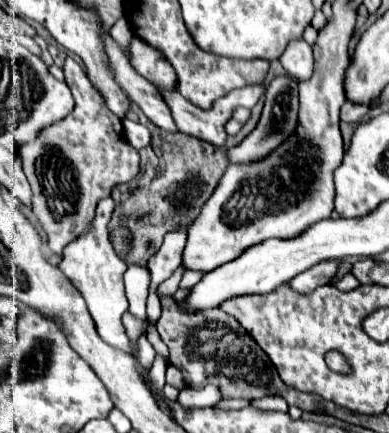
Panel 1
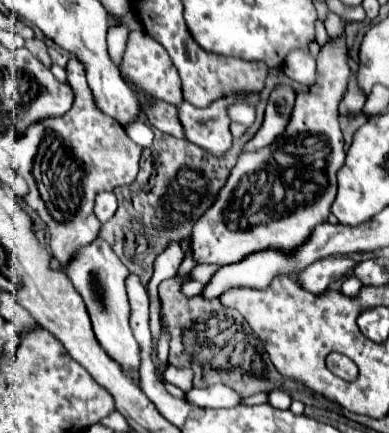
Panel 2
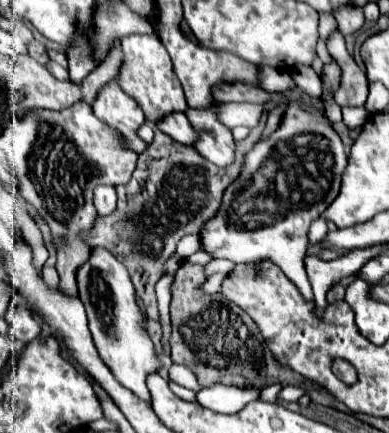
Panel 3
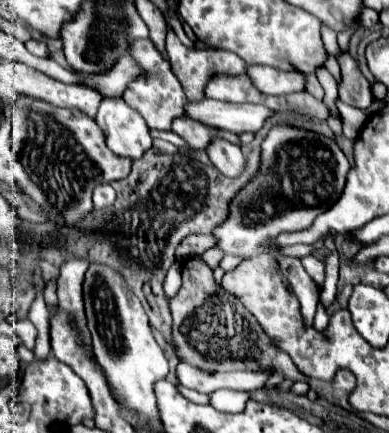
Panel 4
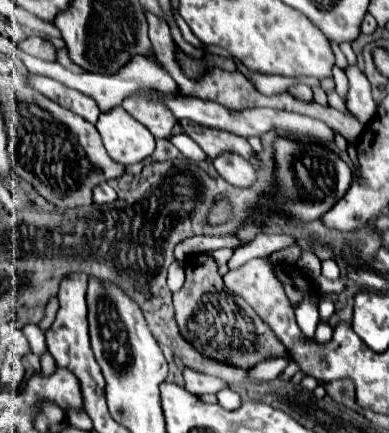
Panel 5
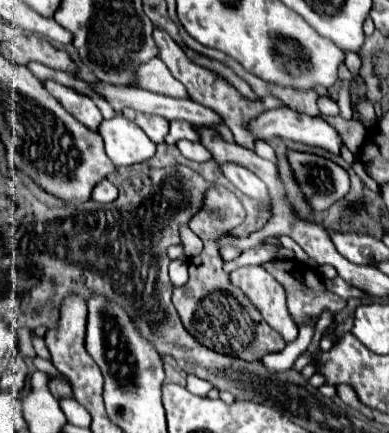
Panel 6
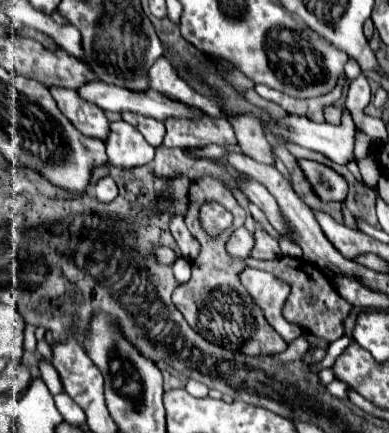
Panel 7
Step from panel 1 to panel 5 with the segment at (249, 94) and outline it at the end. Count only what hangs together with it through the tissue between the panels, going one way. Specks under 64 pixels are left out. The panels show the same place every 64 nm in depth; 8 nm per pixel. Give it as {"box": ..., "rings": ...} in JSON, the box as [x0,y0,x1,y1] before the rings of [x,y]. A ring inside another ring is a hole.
{"box":[212,152,256,186],"rings":[[[222,152],[212,162],[216,172],[234,186],[250,186],[256,178],[252,164],[248,164],[248,160],[236,152]]]}

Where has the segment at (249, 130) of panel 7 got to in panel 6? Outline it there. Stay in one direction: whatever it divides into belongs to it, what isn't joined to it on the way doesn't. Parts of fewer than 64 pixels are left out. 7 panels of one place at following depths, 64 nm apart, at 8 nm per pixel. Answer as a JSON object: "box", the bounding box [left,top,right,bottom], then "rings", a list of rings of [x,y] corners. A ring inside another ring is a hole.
{"box":[152,28,284,148],"rings":[[[154,28],[152,38],[154,38],[156,46],[158,46],[158,58],[168,66],[168,70],[172,72],[172,76],[186,86],[188,96],[190,96],[192,100],[196,100],[196,102],[200,102],[200,104],[204,104],[204,106],[210,106],[210,108],[214,108],[216,112],[220,112],[220,116],[226,120],[226,126],[232,130],[234,140],[236,140],[238,144],[244,144],[246,148],[254,148],[254,140],[256,140],[256,138],[246,130],[248,120],[250,120],[252,116],[258,116],[258,114],[264,112],[266,108],[284,106],[284,102],[280,102],[276,96],[264,96],[264,98],[258,98],[258,100],[250,100],[250,98],[242,96],[242,94],[240,94],[226,78],[222,78],[218,72],[190,62],[190,60],[186,58],[186,54],[182,52],[182,48],[180,48],[180,46],[170,38],[170,34],[168,34],[166,30],[162,30],[162,28]]]}

